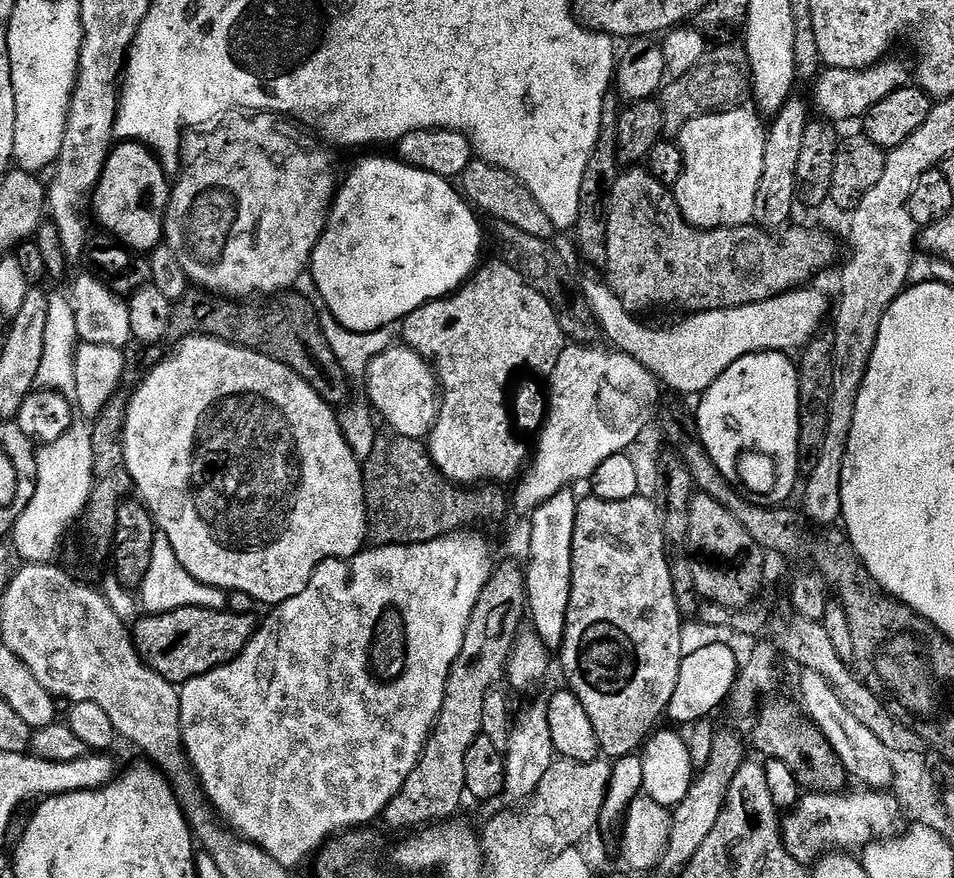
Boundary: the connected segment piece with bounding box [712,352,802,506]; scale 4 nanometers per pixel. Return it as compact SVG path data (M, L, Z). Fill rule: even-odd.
M755 352L749 355L756 360L752 368L752 380L760 380L762 388L728 388L724 392L724 428L716 428L716 448L740 448L745 453L758 451L760 447L772 448L778 469L769 489L758 497L764 506L784 506L789 503L796 479L800 476L800 416L802 417L802 397L800 394L800 373L792 356L782 352Z

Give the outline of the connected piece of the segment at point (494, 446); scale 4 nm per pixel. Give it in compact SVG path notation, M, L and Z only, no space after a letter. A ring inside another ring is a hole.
M507 262L487 264L455 295L422 305L402 321L403 343L434 365L438 388L442 393L438 400L436 424L426 440L427 448L442 475L461 486L480 486L485 482L504 480L512 482L521 475L526 464L524 459L528 460L530 456L530 440L508 440L506 444L506 434L518 428L504 428L500 418L512 416L510 406L516 406L522 386L542 386L540 377L524 368L524 356L528 356L528 364L536 364L536 360L532 360L532 352L536 352L536 348L532 348L532 336L528 336L528 328L524 328L524 312L520 312L524 296L532 296L532 292L520 284L520 275L513 265Z

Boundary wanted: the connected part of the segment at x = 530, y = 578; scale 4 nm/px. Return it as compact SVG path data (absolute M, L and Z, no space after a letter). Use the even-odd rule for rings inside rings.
M573 487L562 488L556 496L536 509L528 520L530 550L524 560L526 570L525 595L529 619L536 616L536 604L540 608L568 608L572 593L572 544L573 530L578 522L578 500ZM546 536L548 542L542 542Z

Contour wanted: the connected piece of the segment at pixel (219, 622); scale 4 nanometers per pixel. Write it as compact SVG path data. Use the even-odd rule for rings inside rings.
M216 606L164 610L161 616L146 616L136 624L132 636L136 639L135 651L149 667L153 668L169 684L183 686L188 680L213 672L224 664L235 660L247 644L253 643L256 620L244 612L219 612Z

